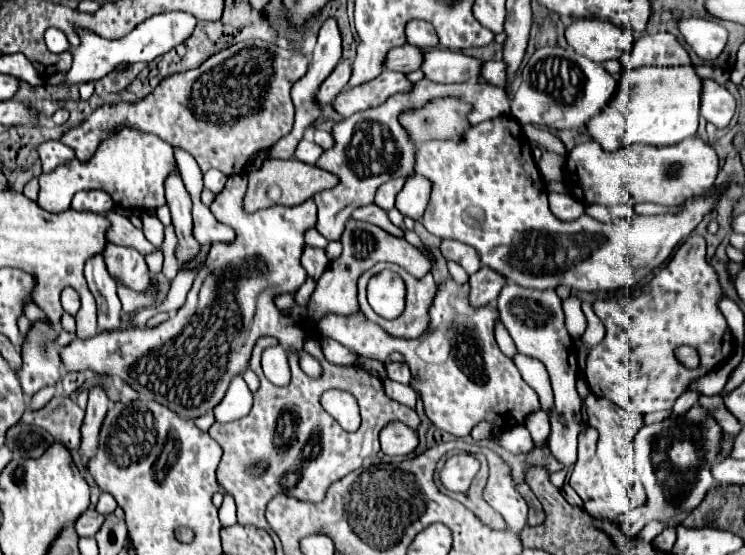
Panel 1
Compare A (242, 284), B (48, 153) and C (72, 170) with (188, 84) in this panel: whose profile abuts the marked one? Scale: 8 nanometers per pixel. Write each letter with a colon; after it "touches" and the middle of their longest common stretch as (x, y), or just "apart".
A: touches (236, 174)
B: touches (69, 146)
C: touches (118, 132)

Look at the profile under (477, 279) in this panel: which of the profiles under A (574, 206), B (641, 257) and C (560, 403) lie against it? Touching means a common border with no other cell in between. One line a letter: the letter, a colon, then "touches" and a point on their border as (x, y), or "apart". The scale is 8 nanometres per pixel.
A: apart
B: touches (496, 272)
C: touches (498, 294)

